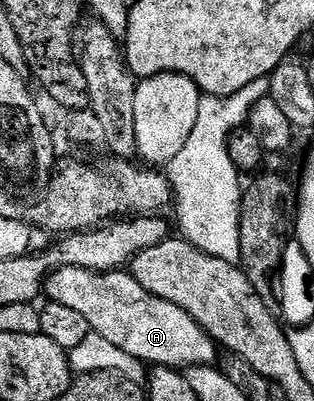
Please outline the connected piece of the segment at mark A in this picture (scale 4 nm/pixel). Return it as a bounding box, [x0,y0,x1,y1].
[43,267,219,369]

